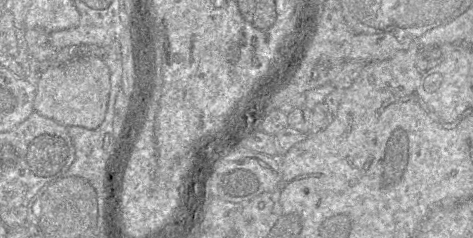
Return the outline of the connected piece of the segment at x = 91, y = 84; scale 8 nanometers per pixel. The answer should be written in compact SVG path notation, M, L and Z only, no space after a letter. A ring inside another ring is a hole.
M83 56L68 63L50 66L36 85L34 112L69 127L96 129L103 122L110 92L110 72L97 56Z

